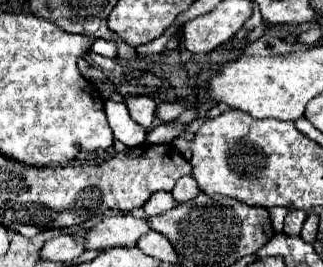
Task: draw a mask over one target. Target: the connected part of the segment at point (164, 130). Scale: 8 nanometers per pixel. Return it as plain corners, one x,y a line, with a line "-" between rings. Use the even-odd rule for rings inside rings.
180,121
162,123
154,127
152,131
148,131
146,141
148,143
172,143
178,135
184,135
184,131
186,131
186,123
180,123

